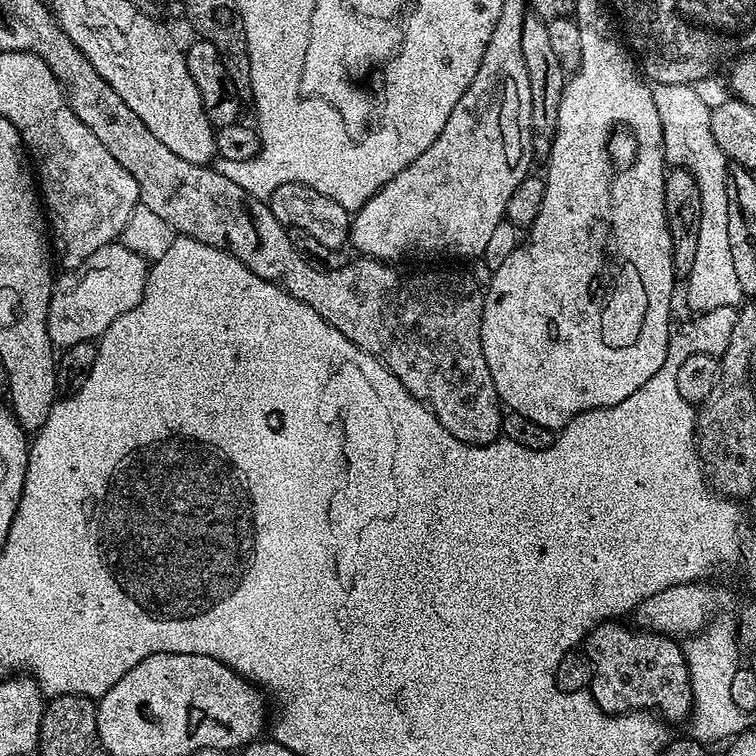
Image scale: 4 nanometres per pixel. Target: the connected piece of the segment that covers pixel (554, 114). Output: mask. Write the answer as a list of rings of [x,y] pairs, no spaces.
[[[529,11],[522,22],[522,56],[526,58],[526,74],[530,78],[530,110],[532,111],[532,151],[546,158],[552,153],[554,134],[558,126],[558,106],[566,83],[562,62],[558,62],[550,43],[548,20],[536,11]]]

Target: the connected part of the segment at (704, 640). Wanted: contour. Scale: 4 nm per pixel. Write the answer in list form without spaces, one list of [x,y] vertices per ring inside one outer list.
[[[714,622],[709,623],[703,631],[687,637],[683,650],[692,687],[691,739],[699,740],[705,746],[712,746],[715,740],[728,740],[735,732],[746,731],[749,717],[738,710],[730,691],[730,682],[734,682],[734,674],[742,667],[742,648],[733,625],[717,628]]]

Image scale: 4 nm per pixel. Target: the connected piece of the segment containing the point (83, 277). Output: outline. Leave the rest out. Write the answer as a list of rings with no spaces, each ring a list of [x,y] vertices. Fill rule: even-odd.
[[[113,242],[102,246],[102,250],[94,250],[94,254],[90,254],[90,258],[86,258],[86,262],[82,266],[65,271],[64,277],[57,279],[52,285],[52,297],[50,298],[50,306],[48,307],[48,333],[52,339],[53,345],[57,349],[65,350],[74,346],[75,343],[86,341],[99,341],[100,337],[104,335],[104,331],[108,329],[112,323],[118,318],[122,318],[124,308],[132,308],[132,304],[136,304],[136,300],[140,300],[140,288],[144,288],[144,272],[150,267],[149,261],[143,256],[140,256],[132,249],[128,249],[123,242]]]

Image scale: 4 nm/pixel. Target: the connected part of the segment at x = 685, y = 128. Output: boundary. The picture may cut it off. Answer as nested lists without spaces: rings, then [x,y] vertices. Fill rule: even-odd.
[[[677,81],[653,87],[654,106],[662,125],[665,163],[669,167],[686,169],[699,186],[701,221],[698,226],[697,257],[686,277],[686,302],[695,313],[719,307],[737,307],[744,298],[731,261],[730,238],[727,235],[729,213],[729,160],[714,140],[710,130],[711,109],[699,99],[691,83]]]

